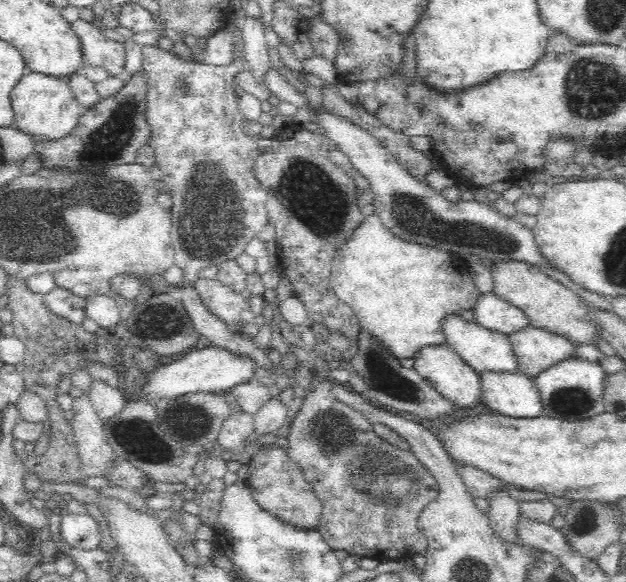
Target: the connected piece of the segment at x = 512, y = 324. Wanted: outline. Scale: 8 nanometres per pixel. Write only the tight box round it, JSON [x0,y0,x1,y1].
[473,292,531,336]

